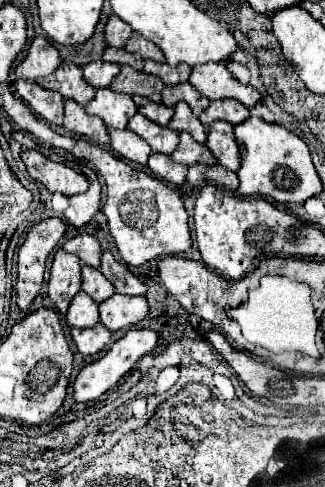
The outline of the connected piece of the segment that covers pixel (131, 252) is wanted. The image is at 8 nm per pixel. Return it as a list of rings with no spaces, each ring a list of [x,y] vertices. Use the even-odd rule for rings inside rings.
[[[56,132],[44,134],[50,148],[62,148],[72,154],[80,154],[90,160],[90,164],[102,174],[106,182],[106,204],[104,214],[108,218],[110,234],[118,246],[120,256],[124,258],[124,264],[128,266],[142,266],[148,260],[154,260],[164,254],[180,254],[190,250],[192,238],[190,238],[190,226],[188,226],[188,214],[184,210],[182,198],[170,190],[162,180],[156,180],[148,176],[144,170],[136,170],[124,160],[116,158],[112,152],[98,148],[96,144],[88,144],[84,140],[62,136]]]

